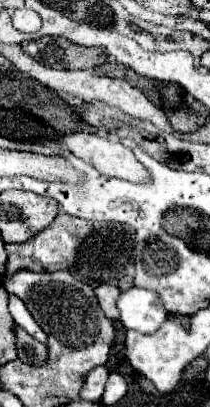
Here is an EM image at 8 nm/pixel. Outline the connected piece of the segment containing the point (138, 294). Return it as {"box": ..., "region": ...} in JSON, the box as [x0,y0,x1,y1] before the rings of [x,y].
{"box":[118,286,168,334],"region":[[[136,286],[120,294],[118,310],[120,322],[126,328],[142,334],[154,334],[168,316],[158,294]]]}

